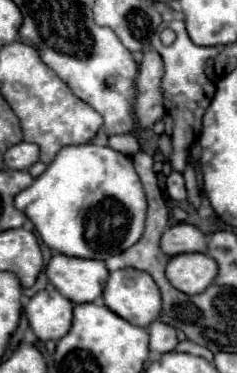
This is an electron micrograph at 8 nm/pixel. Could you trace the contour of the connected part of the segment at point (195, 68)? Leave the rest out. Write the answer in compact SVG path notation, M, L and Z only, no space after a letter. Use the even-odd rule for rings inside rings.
M182 19L176 21L164 21L162 27L152 35L152 47L162 55L164 59L164 77L162 77L162 89L164 89L164 103L166 107L176 107L176 109L166 109L168 115L174 119L174 135L172 135L172 145L174 153L170 155L170 163L176 171L184 171L186 165L186 155L188 147L194 143L194 139L200 135L202 129L202 115L208 109L212 97L214 97L214 85L206 79L204 75L204 65L208 59L218 55L216 47L200 47L192 43L192 39L186 35L186 27ZM164 29L172 29L176 33L176 41L172 45L162 45L160 33Z

